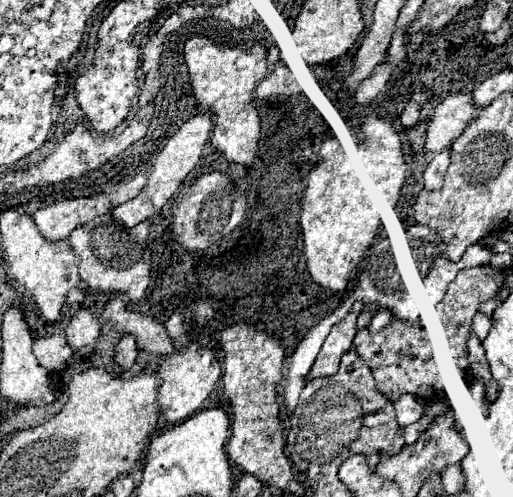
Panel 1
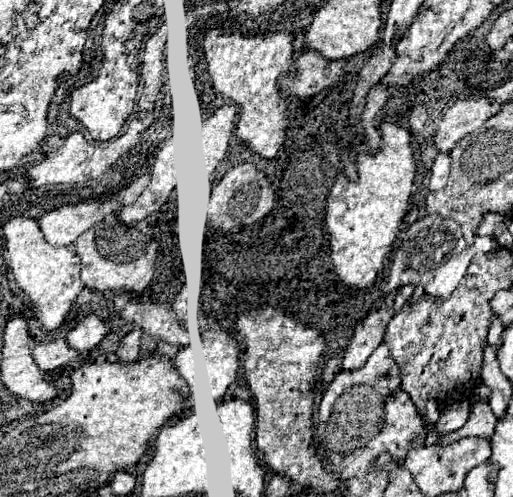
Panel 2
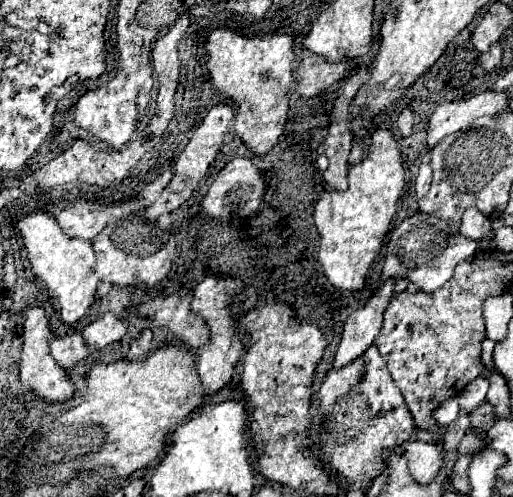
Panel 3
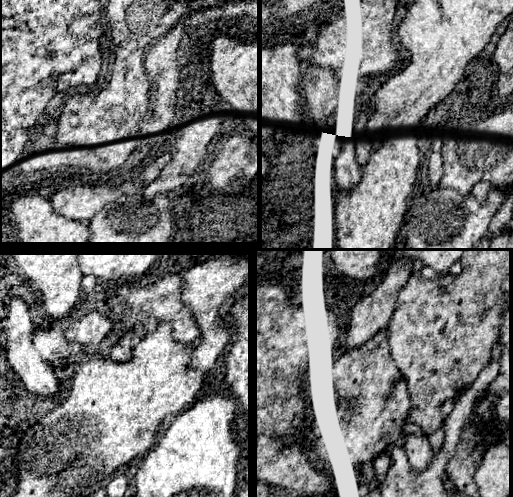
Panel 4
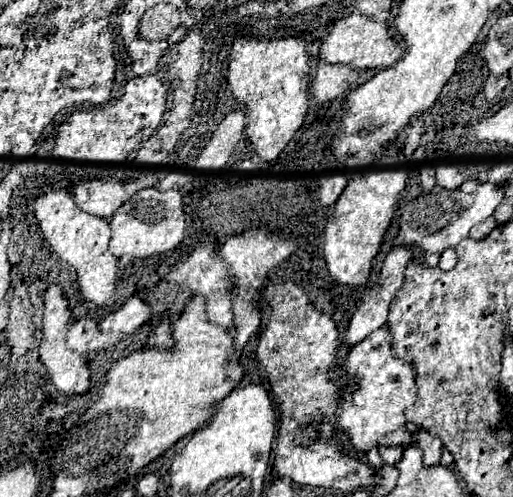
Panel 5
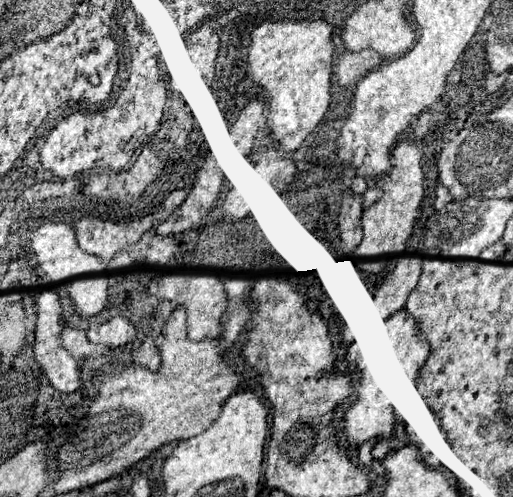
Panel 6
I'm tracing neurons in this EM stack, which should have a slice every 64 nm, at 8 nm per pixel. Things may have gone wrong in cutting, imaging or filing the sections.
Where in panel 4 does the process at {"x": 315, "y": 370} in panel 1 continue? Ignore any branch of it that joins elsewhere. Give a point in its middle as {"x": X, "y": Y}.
{"x": 370, "y": 316}

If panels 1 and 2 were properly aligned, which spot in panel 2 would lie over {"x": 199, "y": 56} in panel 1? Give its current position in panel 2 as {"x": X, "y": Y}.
{"x": 210, "y": 52}

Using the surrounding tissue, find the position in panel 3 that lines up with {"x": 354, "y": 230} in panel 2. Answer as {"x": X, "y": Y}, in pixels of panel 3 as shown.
{"x": 340, "y": 230}

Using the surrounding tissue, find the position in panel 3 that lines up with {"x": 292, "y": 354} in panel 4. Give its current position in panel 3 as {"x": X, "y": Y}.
{"x": 308, "y": 364}

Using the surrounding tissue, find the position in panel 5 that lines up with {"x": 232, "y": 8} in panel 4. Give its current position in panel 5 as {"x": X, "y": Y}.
{"x": 242, "y": 11}

